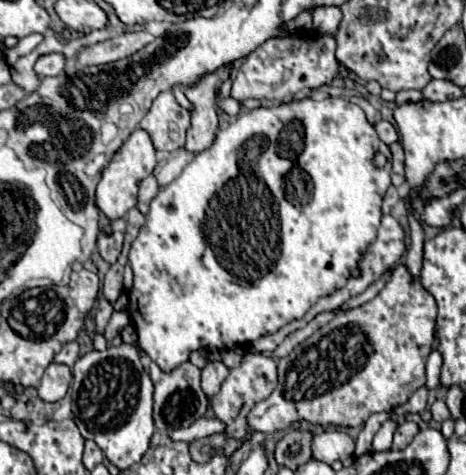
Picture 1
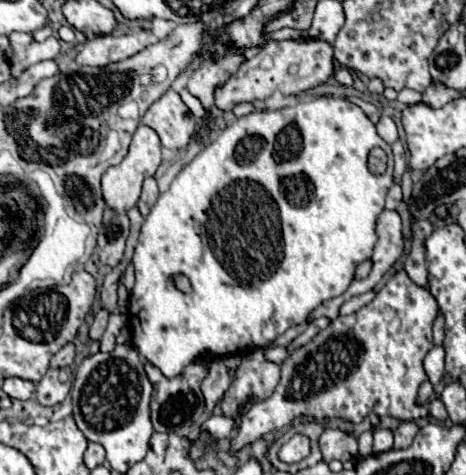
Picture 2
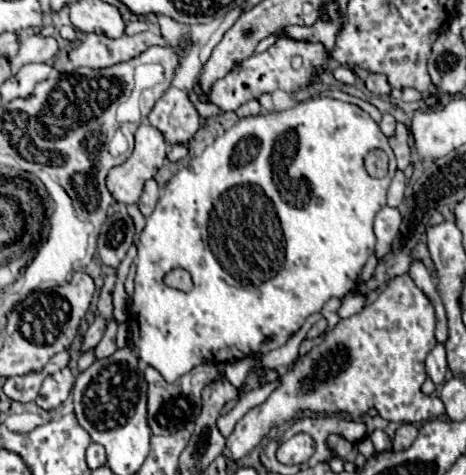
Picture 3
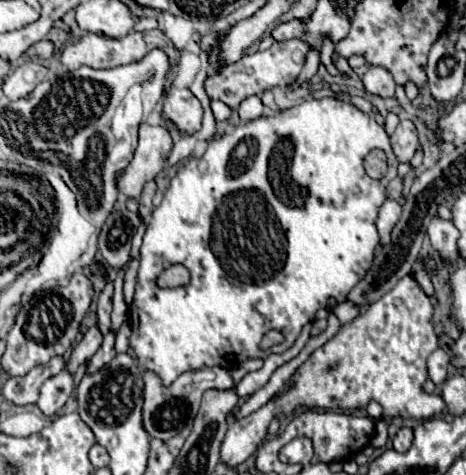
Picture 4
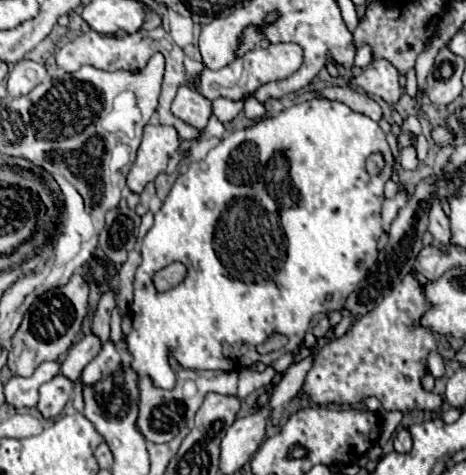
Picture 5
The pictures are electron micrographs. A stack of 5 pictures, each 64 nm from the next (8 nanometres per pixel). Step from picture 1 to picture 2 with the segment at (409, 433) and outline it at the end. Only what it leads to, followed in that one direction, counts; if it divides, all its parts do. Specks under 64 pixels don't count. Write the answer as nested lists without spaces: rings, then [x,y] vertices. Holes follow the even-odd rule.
[[[402,422],[394,432],[394,448],[408,448],[418,434],[418,426],[414,422]]]

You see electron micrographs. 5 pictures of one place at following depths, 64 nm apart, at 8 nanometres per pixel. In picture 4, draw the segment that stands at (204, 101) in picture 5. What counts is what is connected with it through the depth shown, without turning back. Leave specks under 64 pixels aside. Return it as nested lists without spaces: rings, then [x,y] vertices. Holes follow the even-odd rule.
[[[170,88],[164,98],[162,116],[172,120],[182,132],[194,134],[202,128],[204,108],[188,88]]]

